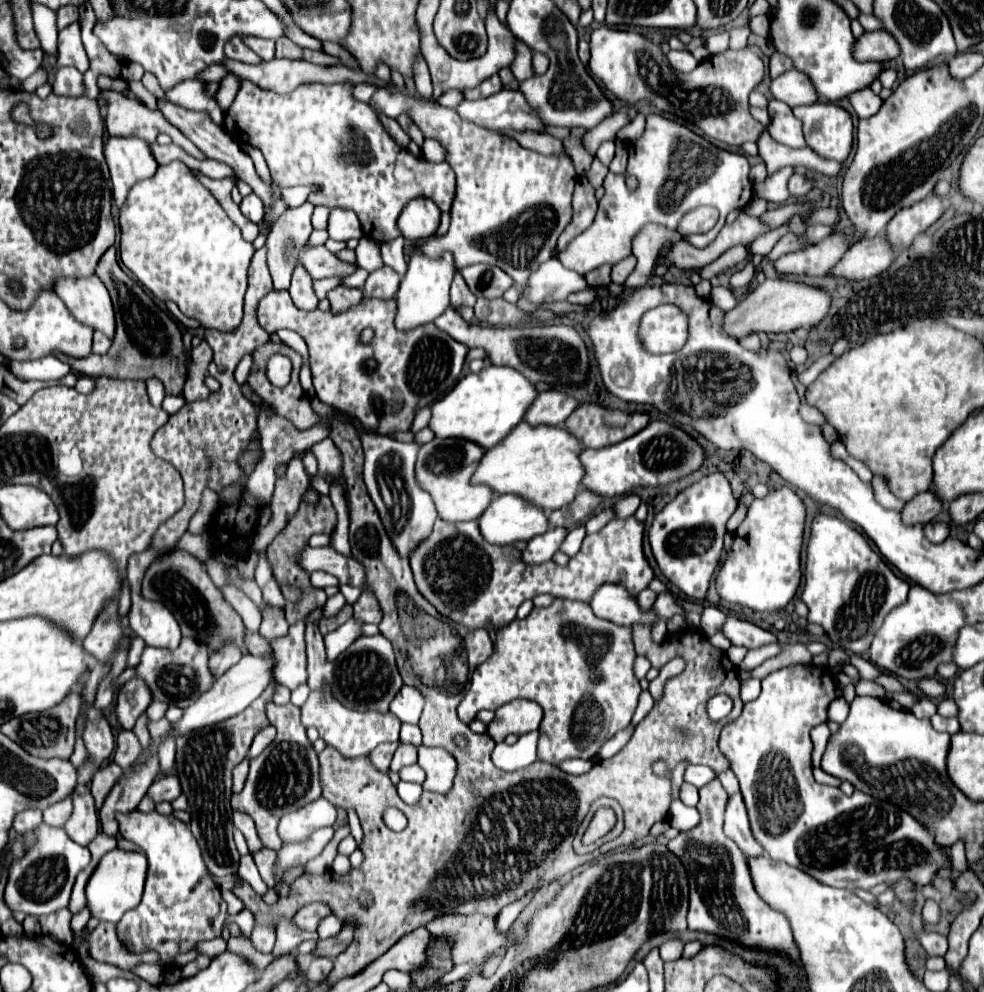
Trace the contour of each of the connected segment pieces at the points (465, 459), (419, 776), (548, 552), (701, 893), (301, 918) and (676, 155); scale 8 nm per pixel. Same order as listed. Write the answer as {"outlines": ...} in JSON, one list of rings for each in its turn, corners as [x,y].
{"outlines":[[[[432,439],[420,445],[416,459],[416,481],[426,493],[430,493],[438,517],[442,521],[448,523],[474,521],[482,515],[484,507],[488,507],[488,503],[494,499],[492,489],[484,485],[470,485],[470,477],[476,471],[482,455],[484,455],[482,447],[468,443],[464,439]]],[[[408,765],[400,771],[402,781],[412,781],[412,783],[422,783],[424,781],[424,771],[418,765]]],[[[564,527],[548,529],[544,535],[538,535],[536,539],[528,541],[528,547],[522,553],[522,559],[526,563],[536,563],[536,565],[552,559],[552,555],[560,549],[566,535],[568,535],[568,529],[564,529]]],[[[712,779],[708,785],[700,789],[700,801],[696,805],[700,813],[700,823],[690,831],[684,831],[668,841],[668,851],[672,851],[684,863],[684,869],[688,873],[690,885],[688,927],[724,935],[748,947],[782,951],[788,953],[792,959],[798,959],[798,947],[792,939],[788,919],[778,911],[774,911],[772,907],[768,907],[756,895],[748,873],[746,855],[722,831],[726,801],[728,795],[722,789],[720,781]]],[[[310,903],[310,905],[304,905],[296,915],[294,915],[294,923],[298,929],[304,929],[304,931],[316,931],[318,923],[330,915],[330,909],[328,905],[322,905],[322,903]]],[[[648,115],[644,133],[626,145],[630,151],[628,173],[638,179],[638,189],[630,191],[626,187],[624,175],[606,177],[606,193],[600,199],[594,223],[578,237],[574,237],[558,255],[564,267],[580,275],[586,275],[604,263],[614,265],[626,259],[632,253],[632,239],[644,223],[658,223],[668,229],[676,229],[682,215],[698,205],[712,205],[720,211],[716,227],[698,235],[698,247],[706,247],[724,227],[726,215],[746,207],[746,203],[752,199],[752,183],[748,177],[750,163],[746,155],[720,149],[672,119],[662,115]]]]}

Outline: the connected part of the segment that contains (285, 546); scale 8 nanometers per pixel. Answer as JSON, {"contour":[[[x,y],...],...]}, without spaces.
{"contour":[[[320,495],[316,503],[300,501],[300,507],[290,519],[290,523],[266,549],[266,559],[272,567],[276,583],[280,585],[286,581],[284,559],[290,559],[292,555],[296,555],[296,551],[302,551],[310,535],[332,533],[334,527],[336,527],[336,511],[328,497]]]}

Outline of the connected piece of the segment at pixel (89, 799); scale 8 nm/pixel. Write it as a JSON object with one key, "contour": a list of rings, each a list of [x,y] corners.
{"contour":[[[78,783],[72,793],[72,817],[66,821],[64,831],[68,837],[80,845],[88,845],[94,835],[98,833],[98,813],[94,807],[94,797],[90,793],[90,787],[84,783]]]}

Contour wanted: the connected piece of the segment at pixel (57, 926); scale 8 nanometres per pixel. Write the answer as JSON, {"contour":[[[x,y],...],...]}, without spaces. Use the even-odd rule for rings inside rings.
{"contour":[[[60,909],[52,915],[46,915],[46,917],[40,917],[40,923],[42,923],[42,931],[46,935],[50,935],[52,939],[56,941],[62,941],[66,945],[72,943],[72,933],[70,933],[70,909]]]}

